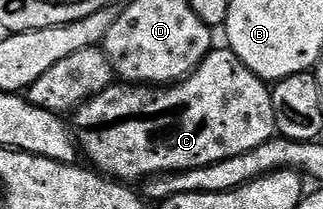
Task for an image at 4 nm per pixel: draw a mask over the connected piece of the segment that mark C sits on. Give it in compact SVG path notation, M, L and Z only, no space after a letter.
M228 46L214 47L206 56L205 61L198 66L190 76L184 80L179 80L175 84L168 86L146 86L143 84L131 84L128 82L117 82L112 86L105 88L98 96L92 96L84 104L78 104L72 113L71 131L73 139L77 141L77 146L82 157L90 160L98 173L112 178L118 182L133 182L129 180L144 181L150 176L158 174L168 174L170 172L186 172L192 168L202 168L211 166L215 162L223 162L223 158L231 158L235 154L247 154L247 150L255 150L255 146L263 146L263 142L274 139L278 135L277 123L275 122L275 106L273 105L273 93L270 85L261 80L252 72L243 66L243 62L234 54Z

